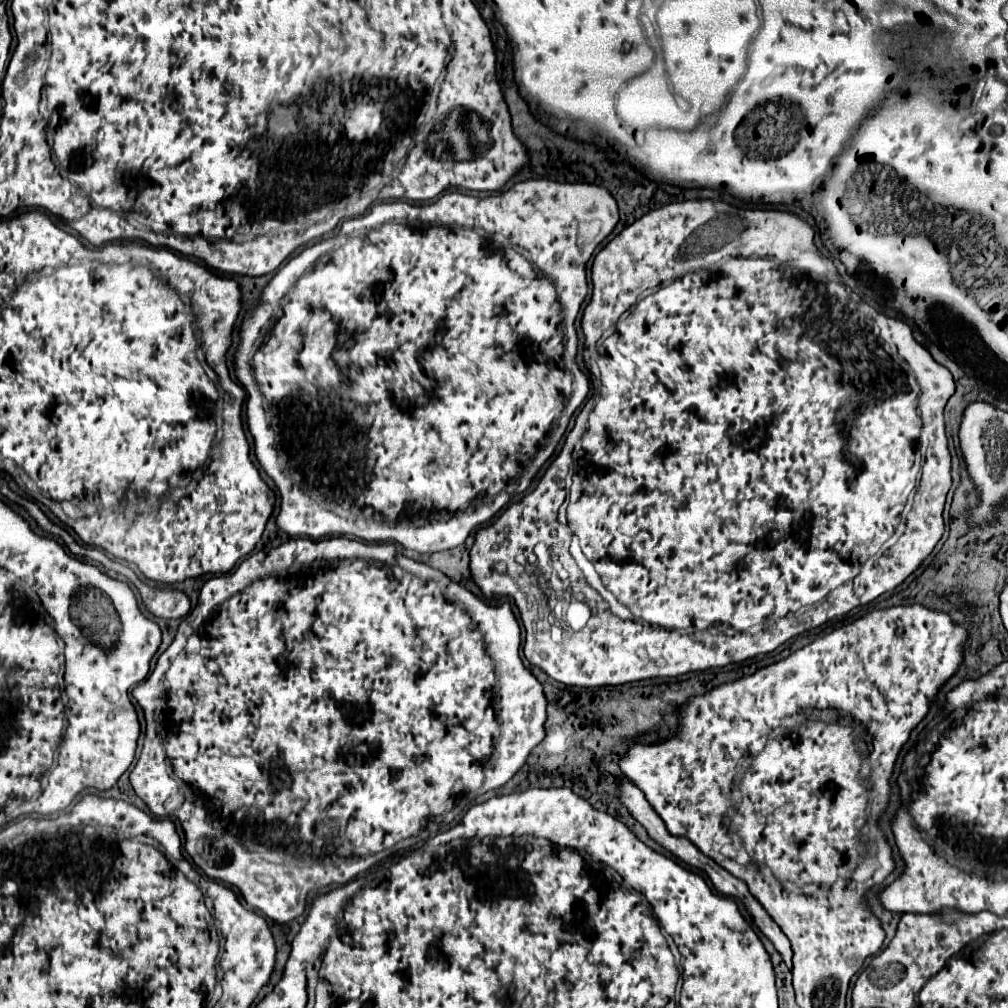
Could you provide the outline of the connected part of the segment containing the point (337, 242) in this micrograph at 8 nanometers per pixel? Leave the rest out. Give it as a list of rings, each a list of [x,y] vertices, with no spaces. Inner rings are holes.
[[[526,180],[514,184],[506,192],[486,198],[450,192],[424,206],[406,202],[376,204],[362,222],[359,224],[354,218],[346,220],[336,236],[304,248],[302,253],[291,258],[262,292],[262,304],[242,324],[242,342],[236,352],[236,376],[248,396],[246,414],[254,438],[254,454],[280,490],[282,502],[276,522],[290,536],[352,536],[366,542],[398,542],[404,549],[420,554],[450,550],[464,544],[474,528],[490,522],[514,494],[522,494],[530,486],[542,464],[554,454],[570,416],[588,394],[586,376],[576,370],[574,356],[564,354],[566,336],[576,336],[576,332],[572,334],[572,324],[580,304],[588,296],[586,262],[594,248],[618,224],[618,206],[606,188],[594,184]],[[580,224],[594,224],[594,234],[580,240]],[[258,332],[266,334],[260,338]]]

